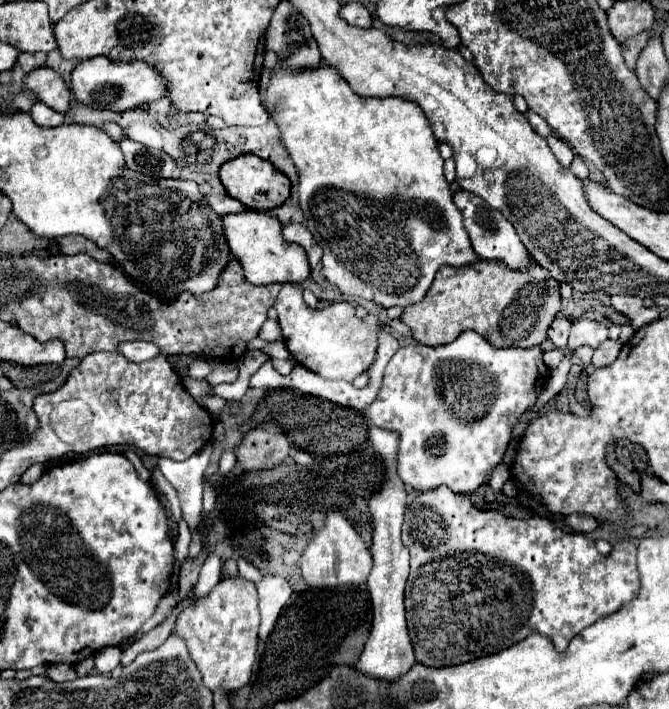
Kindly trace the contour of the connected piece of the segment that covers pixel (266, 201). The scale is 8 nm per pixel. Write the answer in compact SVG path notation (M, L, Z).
M239 156L237 160L229 160L227 164L221 166L219 178L231 198L235 198L241 204L245 204L247 208L259 210L259 212L277 208L277 206L285 204L291 196L289 178L283 172L279 172L271 162L261 160L257 156Z

